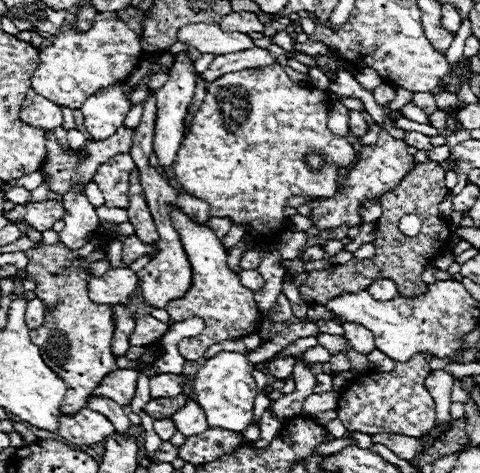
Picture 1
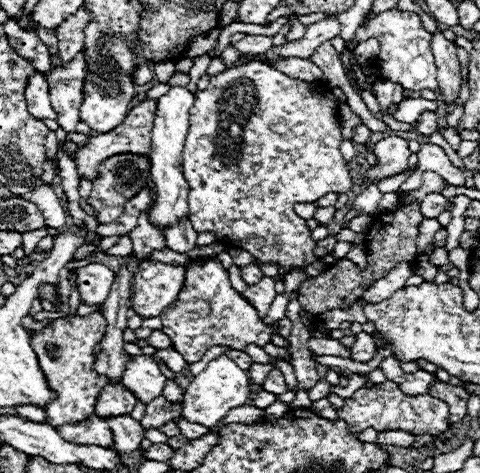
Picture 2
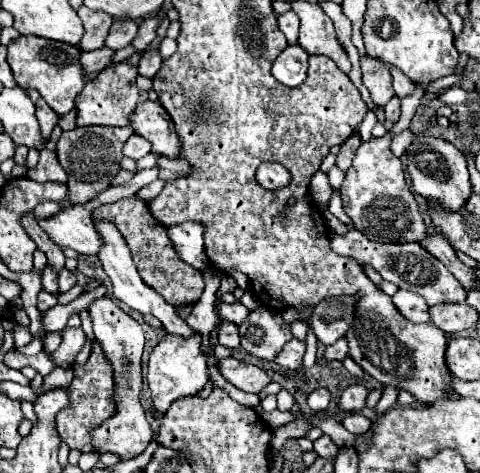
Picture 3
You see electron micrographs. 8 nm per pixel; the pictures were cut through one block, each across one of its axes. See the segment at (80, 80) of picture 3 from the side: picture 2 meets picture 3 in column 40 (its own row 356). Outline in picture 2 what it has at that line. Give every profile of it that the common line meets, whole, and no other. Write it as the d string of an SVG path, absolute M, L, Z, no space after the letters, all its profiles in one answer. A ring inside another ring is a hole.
M92 312L88 316L62 316L52 320L38 334L30 336L34 352L38 354L38 362L42 370L46 370L46 378L50 378L52 390L58 390L58 398L46 406L46 422L50 426L62 426L66 422L80 422L80 418L88 418L94 412L96 396L106 386L106 376L94 370L96 354L94 346L106 334L106 318L102 312Z

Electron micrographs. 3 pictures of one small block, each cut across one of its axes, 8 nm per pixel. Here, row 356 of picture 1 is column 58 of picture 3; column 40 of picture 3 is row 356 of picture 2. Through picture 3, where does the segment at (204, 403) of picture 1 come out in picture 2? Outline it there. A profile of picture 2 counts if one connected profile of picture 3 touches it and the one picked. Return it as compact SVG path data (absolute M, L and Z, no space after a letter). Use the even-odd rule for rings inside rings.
M220 356L212 360L198 376L192 378L184 392L184 414L182 418L190 422L198 422L206 428L216 426L232 408L244 406L250 400L252 388L250 388L250 376L246 370L242 370L234 360L228 356Z

